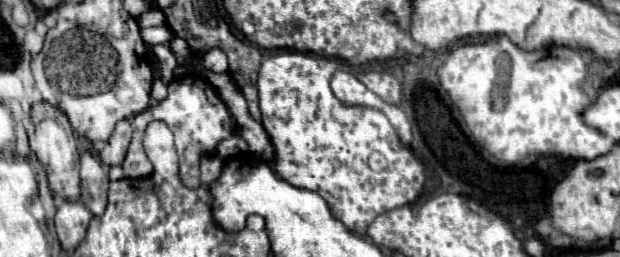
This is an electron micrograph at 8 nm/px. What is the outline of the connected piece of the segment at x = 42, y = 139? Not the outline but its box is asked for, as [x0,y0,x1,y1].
[29,117,79,201]

